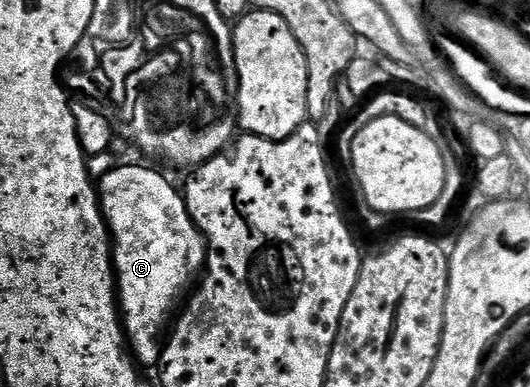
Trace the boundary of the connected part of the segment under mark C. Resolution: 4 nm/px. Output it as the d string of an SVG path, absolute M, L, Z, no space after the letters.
M119 166L104 176L103 183L100 181L97 189L113 243L115 285L123 333L127 336L129 350L136 363L143 368L155 368L163 356L164 343L161 339L172 329L173 315L184 305L189 291L196 285L197 276L204 273L207 265L207 242L189 216L187 200L180 187L178 190L165 175L158 174L147 166Z

